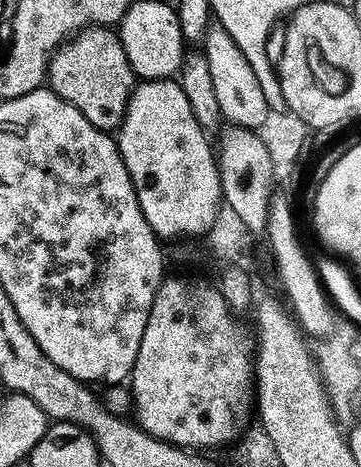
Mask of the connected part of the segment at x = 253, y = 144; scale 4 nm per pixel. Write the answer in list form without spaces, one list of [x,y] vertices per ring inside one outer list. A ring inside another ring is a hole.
[[[224,125],[217,134],[217,161],[223,202],[241,216],[246,231],[262,235],[266,231],[269,207],[275,192],[273,162],[258,131],[243,126]]]

